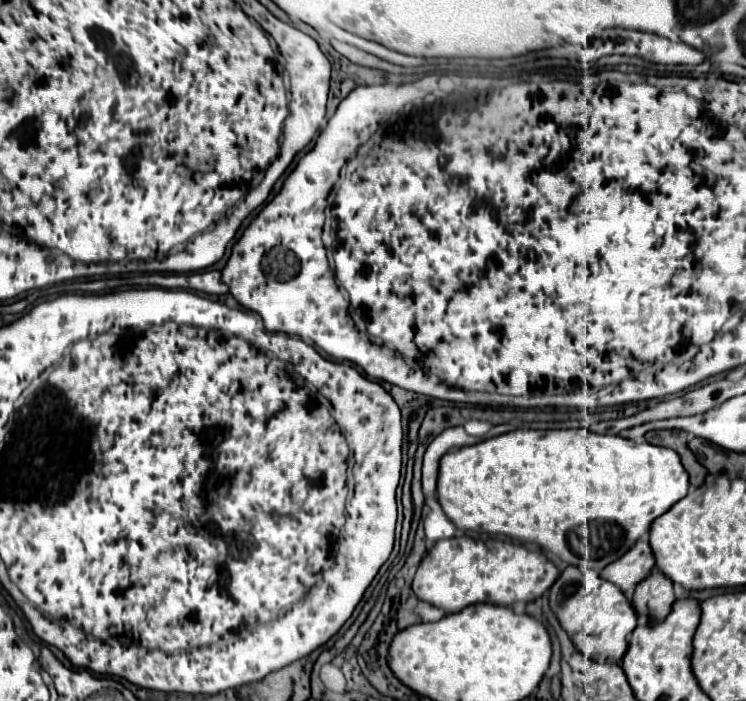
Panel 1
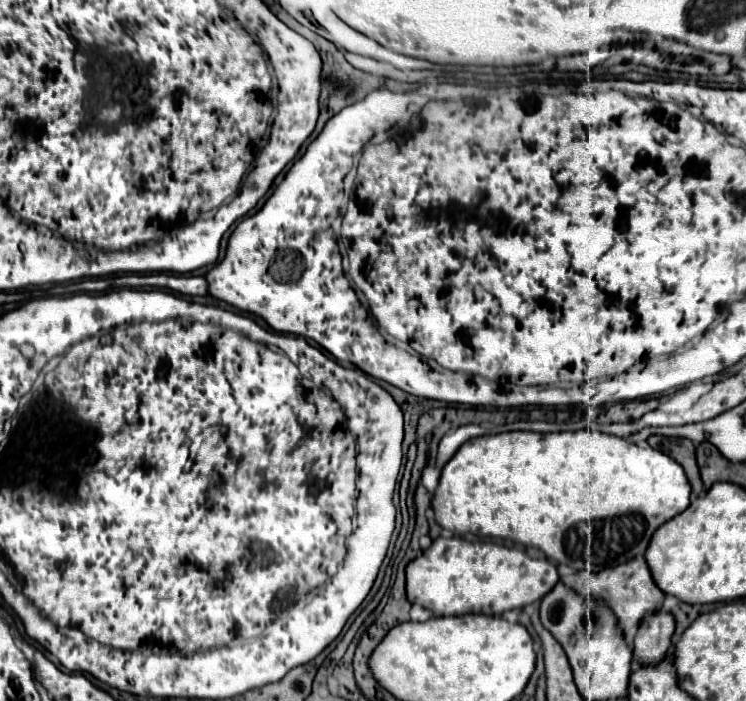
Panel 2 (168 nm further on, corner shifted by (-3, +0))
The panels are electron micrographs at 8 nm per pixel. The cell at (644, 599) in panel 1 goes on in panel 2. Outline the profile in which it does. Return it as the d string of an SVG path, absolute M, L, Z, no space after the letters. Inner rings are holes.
M655 610L641 620L641 626L635 636L633 654L639 664L655 664L659 662L669 646L671 636L675 632L675 616L669 610Z

